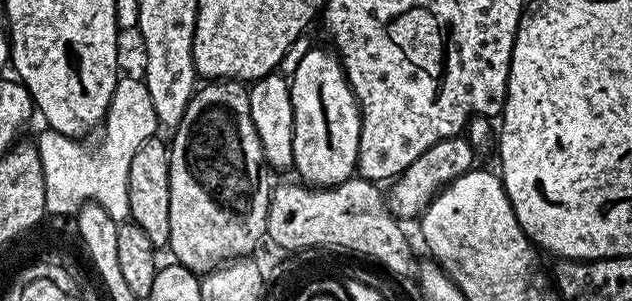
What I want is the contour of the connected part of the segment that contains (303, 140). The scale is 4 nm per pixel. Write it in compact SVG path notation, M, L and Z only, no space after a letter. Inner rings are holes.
M317 46L310 47L307 54L303 54L303 59L299 61L299 67L295 74L288 77L289 89L291 90L291 110L293 111L293 168L298 172L300 179L306 185L319 188L331 188L342 184L344 180L350 179L354 175L357 166L357 155L359 154L359 130L361 129L361 109L357 107L357 99L353 97L353 91L349 85L349 79L345 77L345 72L341 69L341 62L332 51L324 52Z

